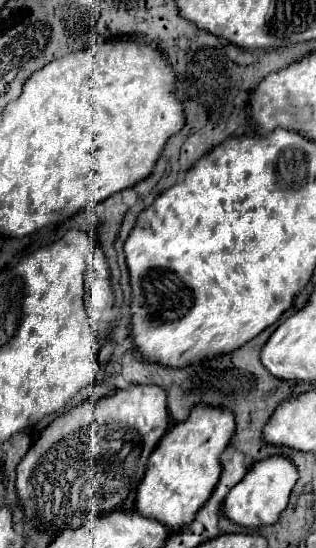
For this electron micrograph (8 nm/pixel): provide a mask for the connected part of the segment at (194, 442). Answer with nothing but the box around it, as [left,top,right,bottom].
[135,405,235,531]

